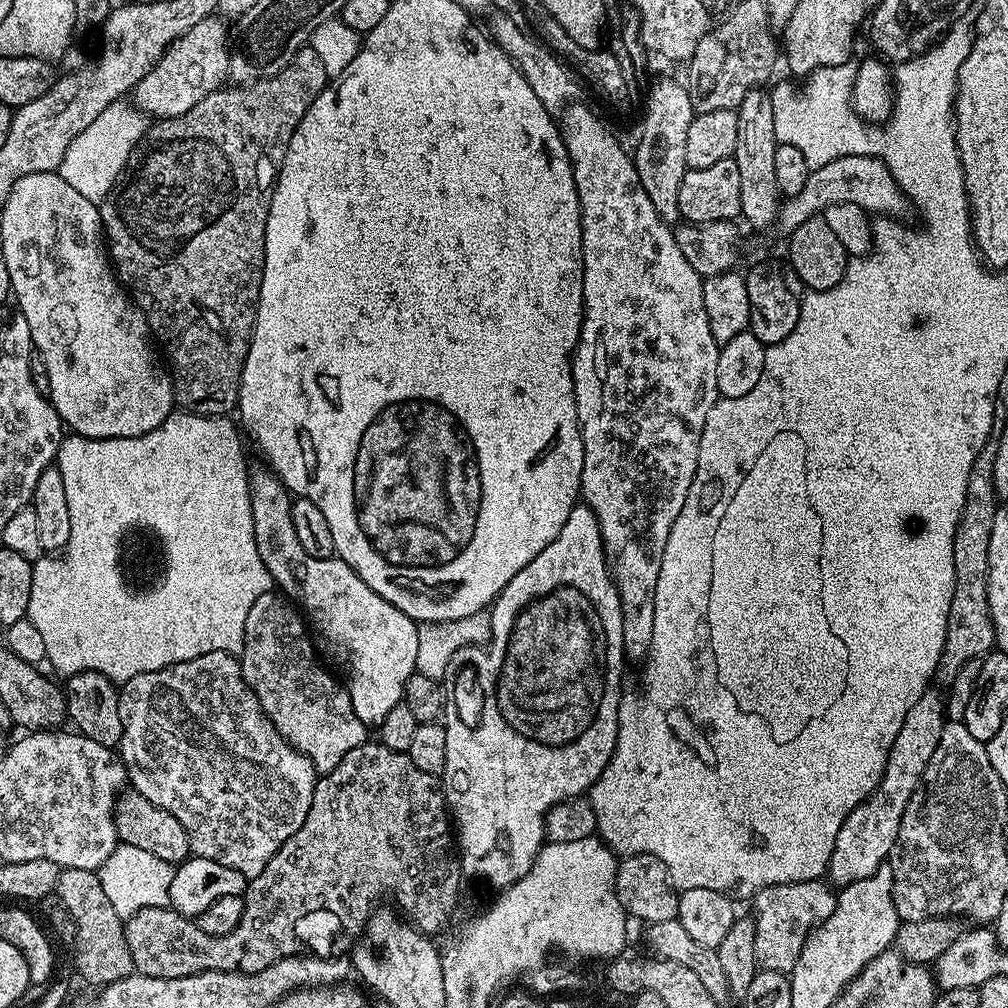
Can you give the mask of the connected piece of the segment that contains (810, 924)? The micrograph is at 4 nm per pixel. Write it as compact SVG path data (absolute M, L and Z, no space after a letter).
M821 879L775 884L757 892L752 900L757 965L765 970L790 972L805 944L805 938L836 909L836 897L837 893L831 885Z

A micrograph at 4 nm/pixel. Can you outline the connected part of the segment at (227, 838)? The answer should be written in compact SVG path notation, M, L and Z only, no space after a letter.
M233 653L202 654L198 658L178 662L174 668L176 672L196 672L196 676L168 676L172 674L135 676L126 681L119 689L122 738L118 745L118 755L124 762L127 779L134 791L142 794L142 798L150 798L150 802L154 802L157 808L174 814L174 818L178 818L178 822L182 822L188 835L191 855L210 858L210 862L222 862L222 866L230 866L230 870L238 870L238 874L249 878L260 876L266 862L270 862L270 858L274 858L274 854L278 854L282 842L286 842L286 838L290 838L290 834L295 834L298 826L302 826L302 822L306 822L306 814L310 814L310 802L314 798L318 779L316 767L296 748L293 748L284 739L284 735L268 721L268 715L262 710L258 698L242 678L239 659Z

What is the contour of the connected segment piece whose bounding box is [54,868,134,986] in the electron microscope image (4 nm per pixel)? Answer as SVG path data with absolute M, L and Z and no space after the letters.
M65 868L56 883L54 896L64 903L65 910L72 915L72 920L76 923L74 968L79 979L81 976L92 984L103 986L133 975L130 946L126 946L124 920L118 910L114 910L110 898L106 898L106 890L102 890L99 875L90 870Z

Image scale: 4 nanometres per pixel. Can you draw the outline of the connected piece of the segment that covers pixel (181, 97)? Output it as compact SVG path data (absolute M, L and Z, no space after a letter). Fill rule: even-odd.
M219 15L202 18L198 26L186 30L168 47L166 54L152 67L150 74L142 78L134 89L135 107L152 118L169 120L194 110L202 98L216 91L229 79L228 54L230 51L230 28Z

